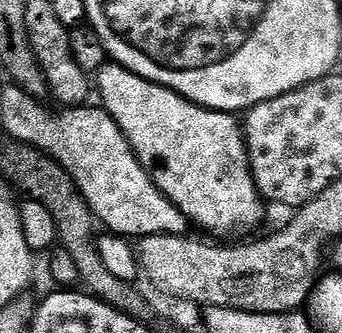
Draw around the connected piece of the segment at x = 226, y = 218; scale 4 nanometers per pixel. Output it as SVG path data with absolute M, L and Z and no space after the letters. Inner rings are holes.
M107 64L97 71L96 74L96 94L99 94L101 105L116 120L116 124L124 132L124 136L130 142L130 147L134 150L138 163L149 173L150 178L166 193L166 197L176 204L176 208L185 216L187 223L199 226L202 230L211 230L214 234L230 234L233 230L250 230L262 218L262 205L264 199L259 194L257 185L254 182L253 172L250 168L249 152L246 150L246 140L243 127L240 125L233 113L225 110L210 110L206 106L198 106L195 102L190 102L174 90L169 90L167 86L161 86L155 82L150 82L147 78L141 78L139 74L133 74L128 68L117 64Z

